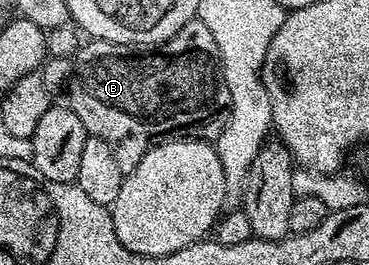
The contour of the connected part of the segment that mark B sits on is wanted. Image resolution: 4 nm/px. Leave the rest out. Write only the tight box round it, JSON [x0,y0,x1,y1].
[66,17,232,171]

